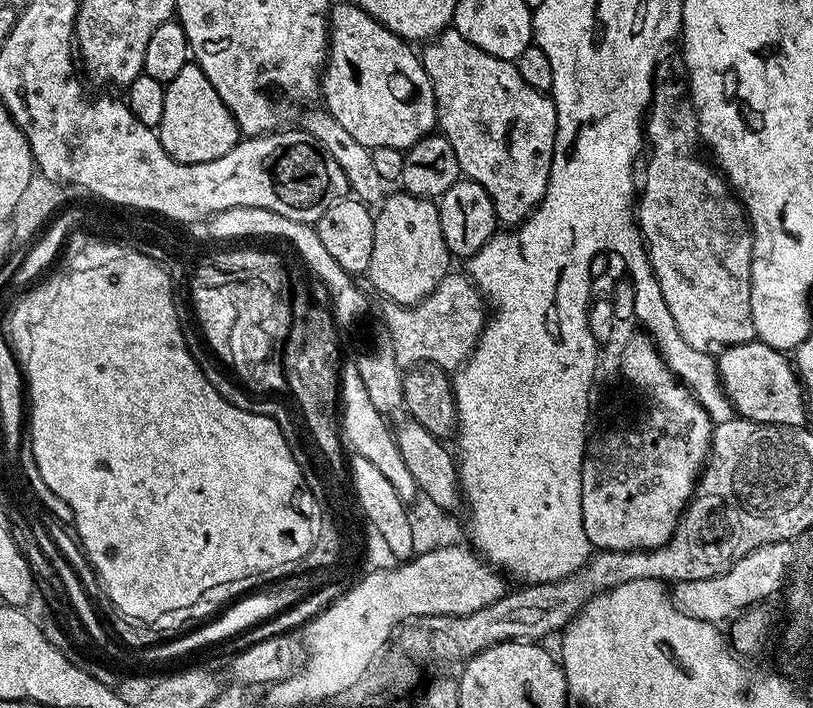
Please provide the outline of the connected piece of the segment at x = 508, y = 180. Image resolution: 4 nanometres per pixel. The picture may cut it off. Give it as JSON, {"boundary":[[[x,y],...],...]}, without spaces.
{"boundary":[[[451,26],[423,48],[424,69],[434,86],[436,122],[458,154],[461,173],[490,194],[501,225],[522,223],[548,189],[556,137],[556,107],[551,95],[528,85],[513,61],[478,50]]]}

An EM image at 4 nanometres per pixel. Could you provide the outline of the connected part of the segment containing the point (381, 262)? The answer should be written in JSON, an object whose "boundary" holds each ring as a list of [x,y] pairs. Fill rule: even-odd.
{"boundary":[[[403,190],[385,195],[375,209],[374,250],[366,279],[393,304],[417,304],[431,294],[453,267],[454,257],[442,238],[442,218],[435,199]]]}

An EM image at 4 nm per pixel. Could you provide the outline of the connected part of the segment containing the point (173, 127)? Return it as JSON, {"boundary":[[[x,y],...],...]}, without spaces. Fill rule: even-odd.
{"boundary":[[[195,63],[182,66],[166,87],[166,107],[158,129],[166,154],[180,164],[205,164],[224,156],[235,146],[240,133],[234,118],[228,115],[226,102],[222,102],[218,98],[218,90],[210,86],[210,78],[206,78]]]}

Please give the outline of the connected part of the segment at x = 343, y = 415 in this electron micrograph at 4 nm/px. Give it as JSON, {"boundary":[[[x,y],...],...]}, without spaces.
{"boundary":[[[348,366],[340,374],[340,403],[338,408],[338,424],[342,429],[343,439],[353,449],[355,455],[366,458],[366,462],[374,465],[382,475],[390,481],[390,486],[398,493],[398,498],[406,502],[417,499],[418,489],[414,482],[414,474],[410,474],[410,469],[402,458],[402,454],[396,445],[396,438],[393,429],[388,428],[385,413],[374,406],[370,399],[370,393],[366,391],[366,386],[358,374],[358,370]]]}

